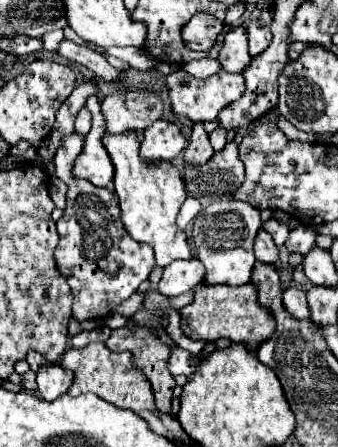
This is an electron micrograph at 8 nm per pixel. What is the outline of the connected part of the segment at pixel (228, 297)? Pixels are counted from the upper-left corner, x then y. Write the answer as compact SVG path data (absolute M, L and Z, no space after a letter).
M244 284L240 288L232 286L198 286L194 290L194 302L180 310L184 326L196 334L198 340L216 342L228 338L230 342L244 344L250 352L256 352L256 346L264 342L276 328L276 322L268 310L258 304L258 288L254 284Z

